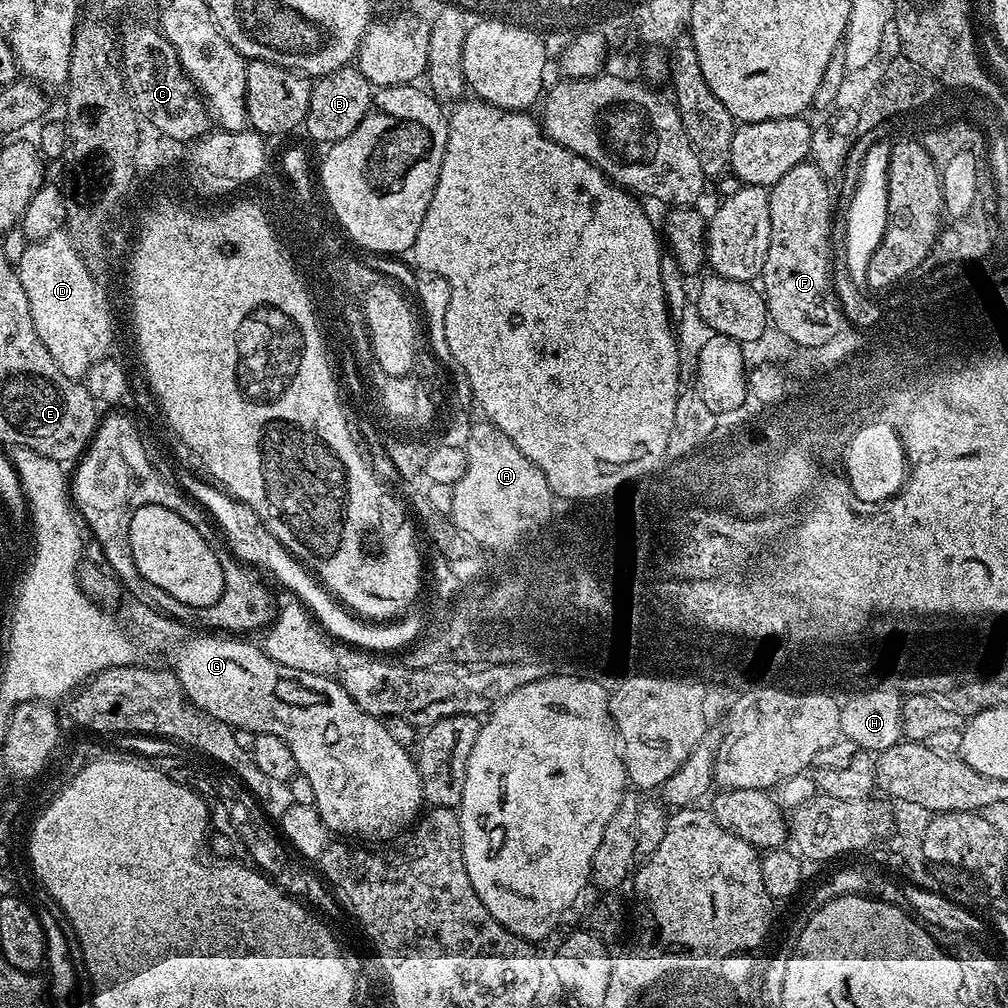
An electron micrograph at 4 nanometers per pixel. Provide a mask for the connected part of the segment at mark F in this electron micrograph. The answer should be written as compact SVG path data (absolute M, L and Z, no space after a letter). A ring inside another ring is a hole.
M805 162L794 166L794 170L790 170L787 174L782 174L782 178L778 178L778 182L768 189L768 201L770 202L770 246L766 250L766 262L762 273L762 291L764 293L764 301L771 305L772 315L775 317L776 324L783 328L784 332L791 333L796 340L804 341L804 344L820 344L820 341L828 340L832 336L832 332L836 331L839 316L837 313L842 309L842 304L836 301L838 289L832 285L832 258L829 255L829 236L831 234L831 222L833 214L834 192L830 187L830 182L822 174L822 170L818 170L818 166L811 162Z

